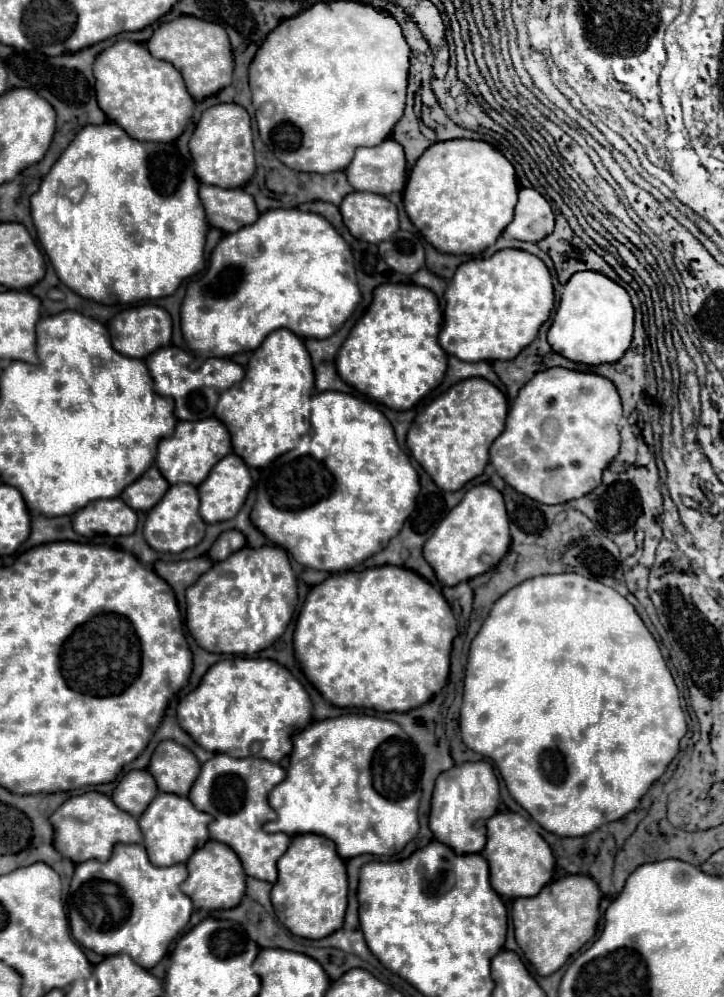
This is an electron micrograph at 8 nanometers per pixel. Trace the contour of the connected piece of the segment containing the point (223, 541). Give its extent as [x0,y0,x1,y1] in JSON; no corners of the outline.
[209,531,245,561]

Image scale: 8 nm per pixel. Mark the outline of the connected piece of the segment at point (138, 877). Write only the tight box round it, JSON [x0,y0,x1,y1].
[69,845,193,969]

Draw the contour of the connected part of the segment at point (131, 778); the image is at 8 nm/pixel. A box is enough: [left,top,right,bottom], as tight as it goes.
[113,771,157,817]

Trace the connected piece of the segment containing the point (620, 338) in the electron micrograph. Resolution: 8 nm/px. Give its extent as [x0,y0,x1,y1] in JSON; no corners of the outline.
[547,273,633,365]

